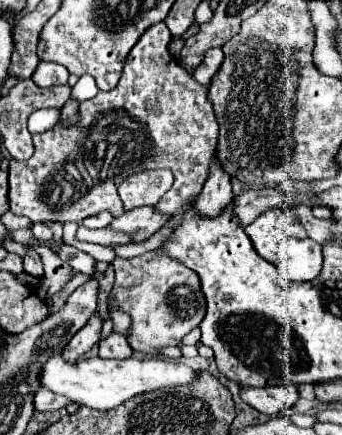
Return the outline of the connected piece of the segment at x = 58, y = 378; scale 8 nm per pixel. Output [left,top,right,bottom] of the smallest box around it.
[41,353,195,409]

